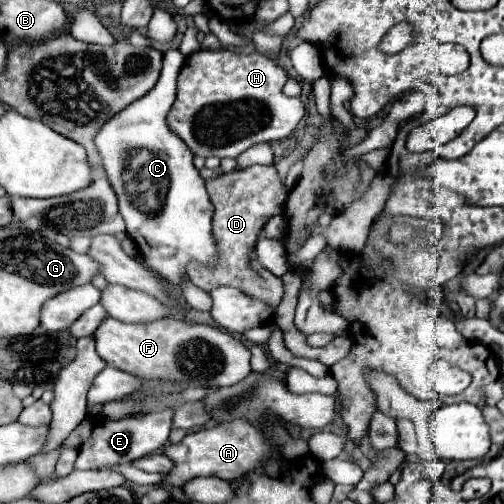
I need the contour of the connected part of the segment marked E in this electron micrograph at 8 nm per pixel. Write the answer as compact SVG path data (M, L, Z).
M166 408L166 410L158 410L158 412L148 412L142 416L134 414L134 416L126 416L120 420L100 422L100 426L96 426L92 430L86 444L80 446L76 468L78 470L96 470L96 468L110 466L110 464L124 464L124 462L132 462L136 458L142 458L142 456L148 456L148 454L160 450L168 442L168 434L172 430L172 418L174 418L174 410Z

